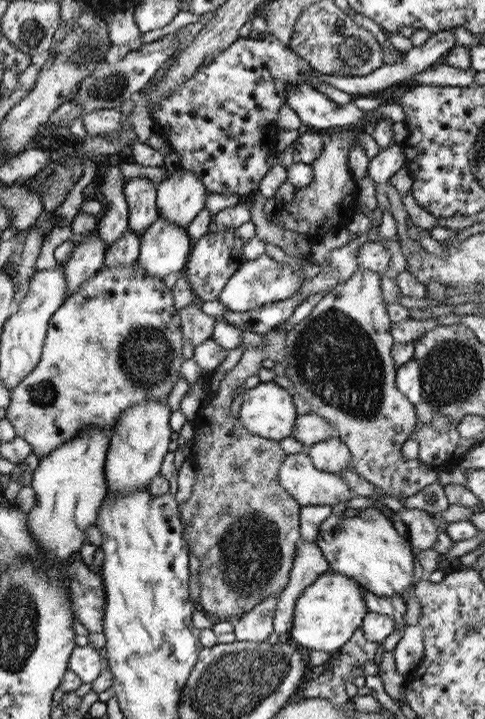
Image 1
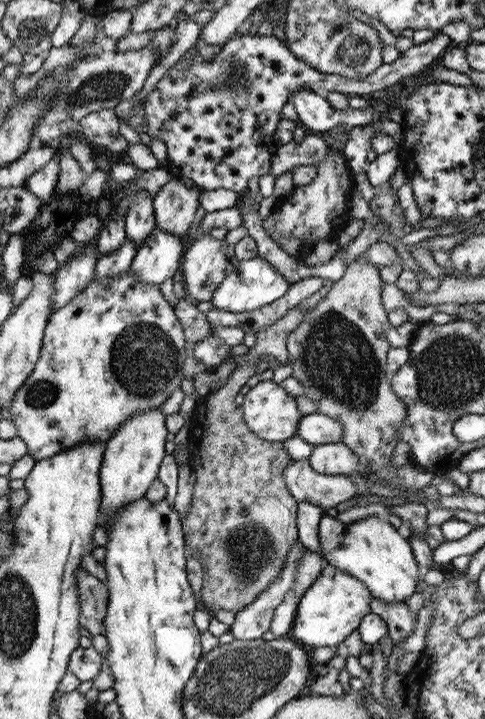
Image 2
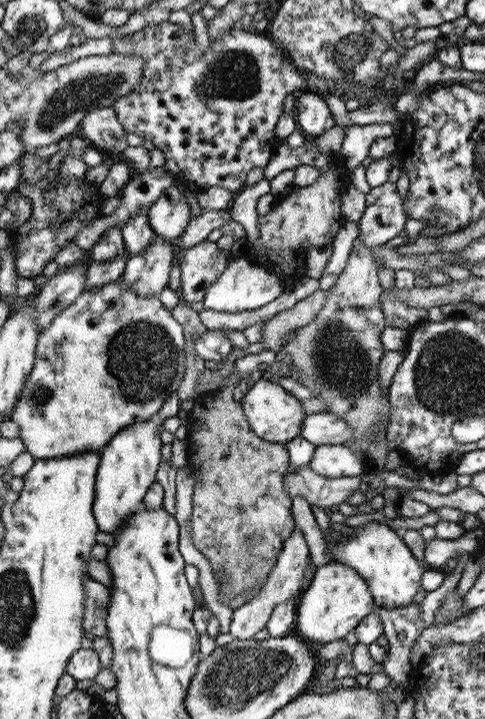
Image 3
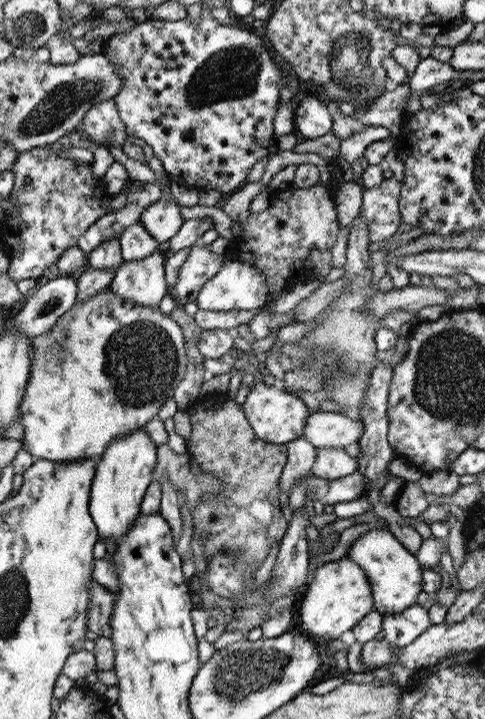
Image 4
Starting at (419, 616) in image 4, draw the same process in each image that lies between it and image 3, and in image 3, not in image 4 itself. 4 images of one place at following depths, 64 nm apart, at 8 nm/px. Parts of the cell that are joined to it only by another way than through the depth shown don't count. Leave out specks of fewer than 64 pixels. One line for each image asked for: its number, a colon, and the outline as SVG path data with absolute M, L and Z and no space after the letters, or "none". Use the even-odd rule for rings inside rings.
3: M375 606L375 612L381 616L383 636L389 642L389 656L385 658L383 674L395 684L405 686L409 674L409 650L415 640L421 636L423 622L419 618L419 606L399 606L399 608L381 608Z

